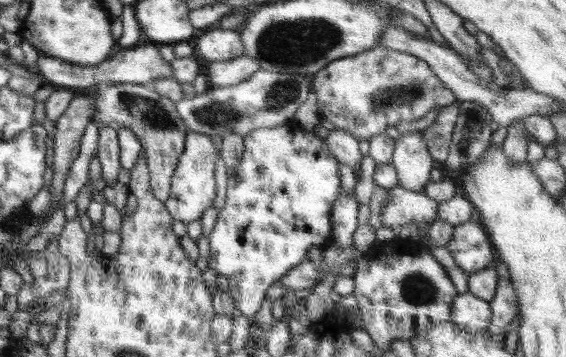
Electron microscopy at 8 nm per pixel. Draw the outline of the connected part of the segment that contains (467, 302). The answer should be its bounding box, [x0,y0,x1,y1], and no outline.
[450,291,492,333]

